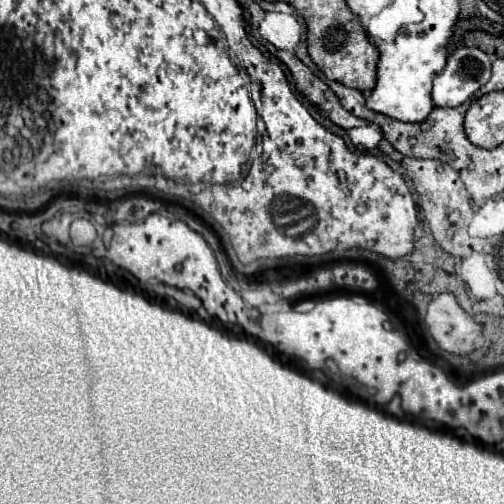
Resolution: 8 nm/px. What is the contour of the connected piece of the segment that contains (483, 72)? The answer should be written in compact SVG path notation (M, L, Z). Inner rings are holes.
M460 47L446 63L446 69L434 77L432 99L436 107L458 107L466 103L482 85L488 83L492 71L490 57L482 49Z

